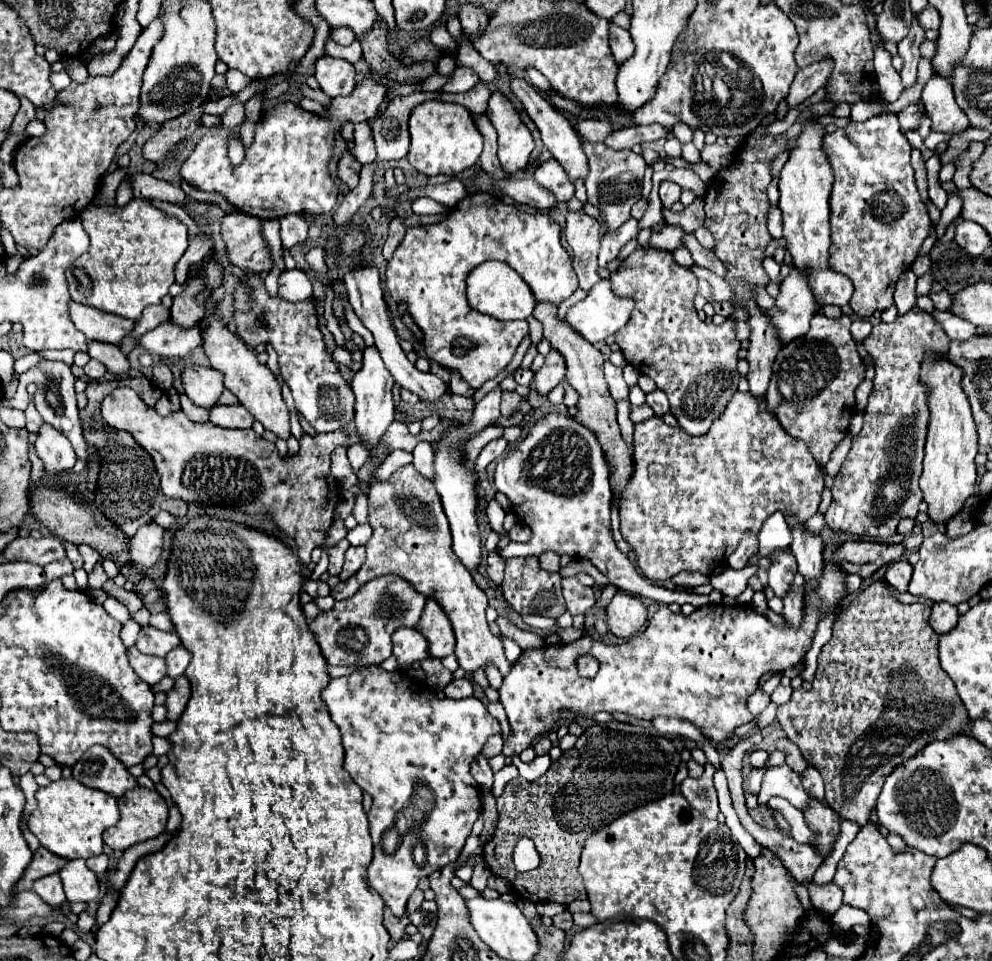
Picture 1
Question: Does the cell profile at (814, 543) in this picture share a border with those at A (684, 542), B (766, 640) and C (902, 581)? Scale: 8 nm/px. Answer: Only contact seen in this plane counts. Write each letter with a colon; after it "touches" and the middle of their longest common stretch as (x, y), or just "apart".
A: touches (796, 523)
B: touches (822, 568)
C: apart

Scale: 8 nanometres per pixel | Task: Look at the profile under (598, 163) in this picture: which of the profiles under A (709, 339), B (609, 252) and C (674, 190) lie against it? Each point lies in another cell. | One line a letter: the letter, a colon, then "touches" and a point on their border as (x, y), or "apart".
A: apart
B: touches (619, 226)
C: apart

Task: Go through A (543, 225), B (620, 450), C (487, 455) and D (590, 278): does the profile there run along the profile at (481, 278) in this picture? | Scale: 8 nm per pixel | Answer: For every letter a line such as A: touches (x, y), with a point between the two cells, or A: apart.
A: touches (515, 272)
B: touches (533, 310)
C: apart
D: apart

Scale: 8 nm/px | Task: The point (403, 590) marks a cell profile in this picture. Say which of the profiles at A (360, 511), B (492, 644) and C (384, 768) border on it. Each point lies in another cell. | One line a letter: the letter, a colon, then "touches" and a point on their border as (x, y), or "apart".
A: apart
B: touches (382, 576)
C: touches (371, 665)

